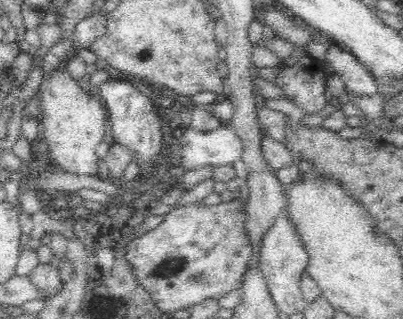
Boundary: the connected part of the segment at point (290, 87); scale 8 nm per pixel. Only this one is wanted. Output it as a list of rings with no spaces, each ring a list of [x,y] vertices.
[[[296,48],[280,66],[278,86],[284,88],[282,98],[294,100],[304,108],[306,114],[320,112],[328,102],[324,98],[328,74],[324,72],[322,60],[312,58],[302,48]]]

